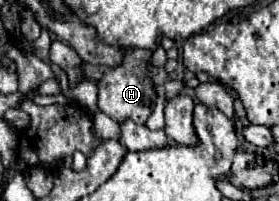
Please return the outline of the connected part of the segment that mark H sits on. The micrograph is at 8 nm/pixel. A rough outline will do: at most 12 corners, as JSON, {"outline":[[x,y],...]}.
{"outline":[[136,58],[124,60],[98,82],[98,108],[118,122],[146,124],[156,104],[154,80]]}

